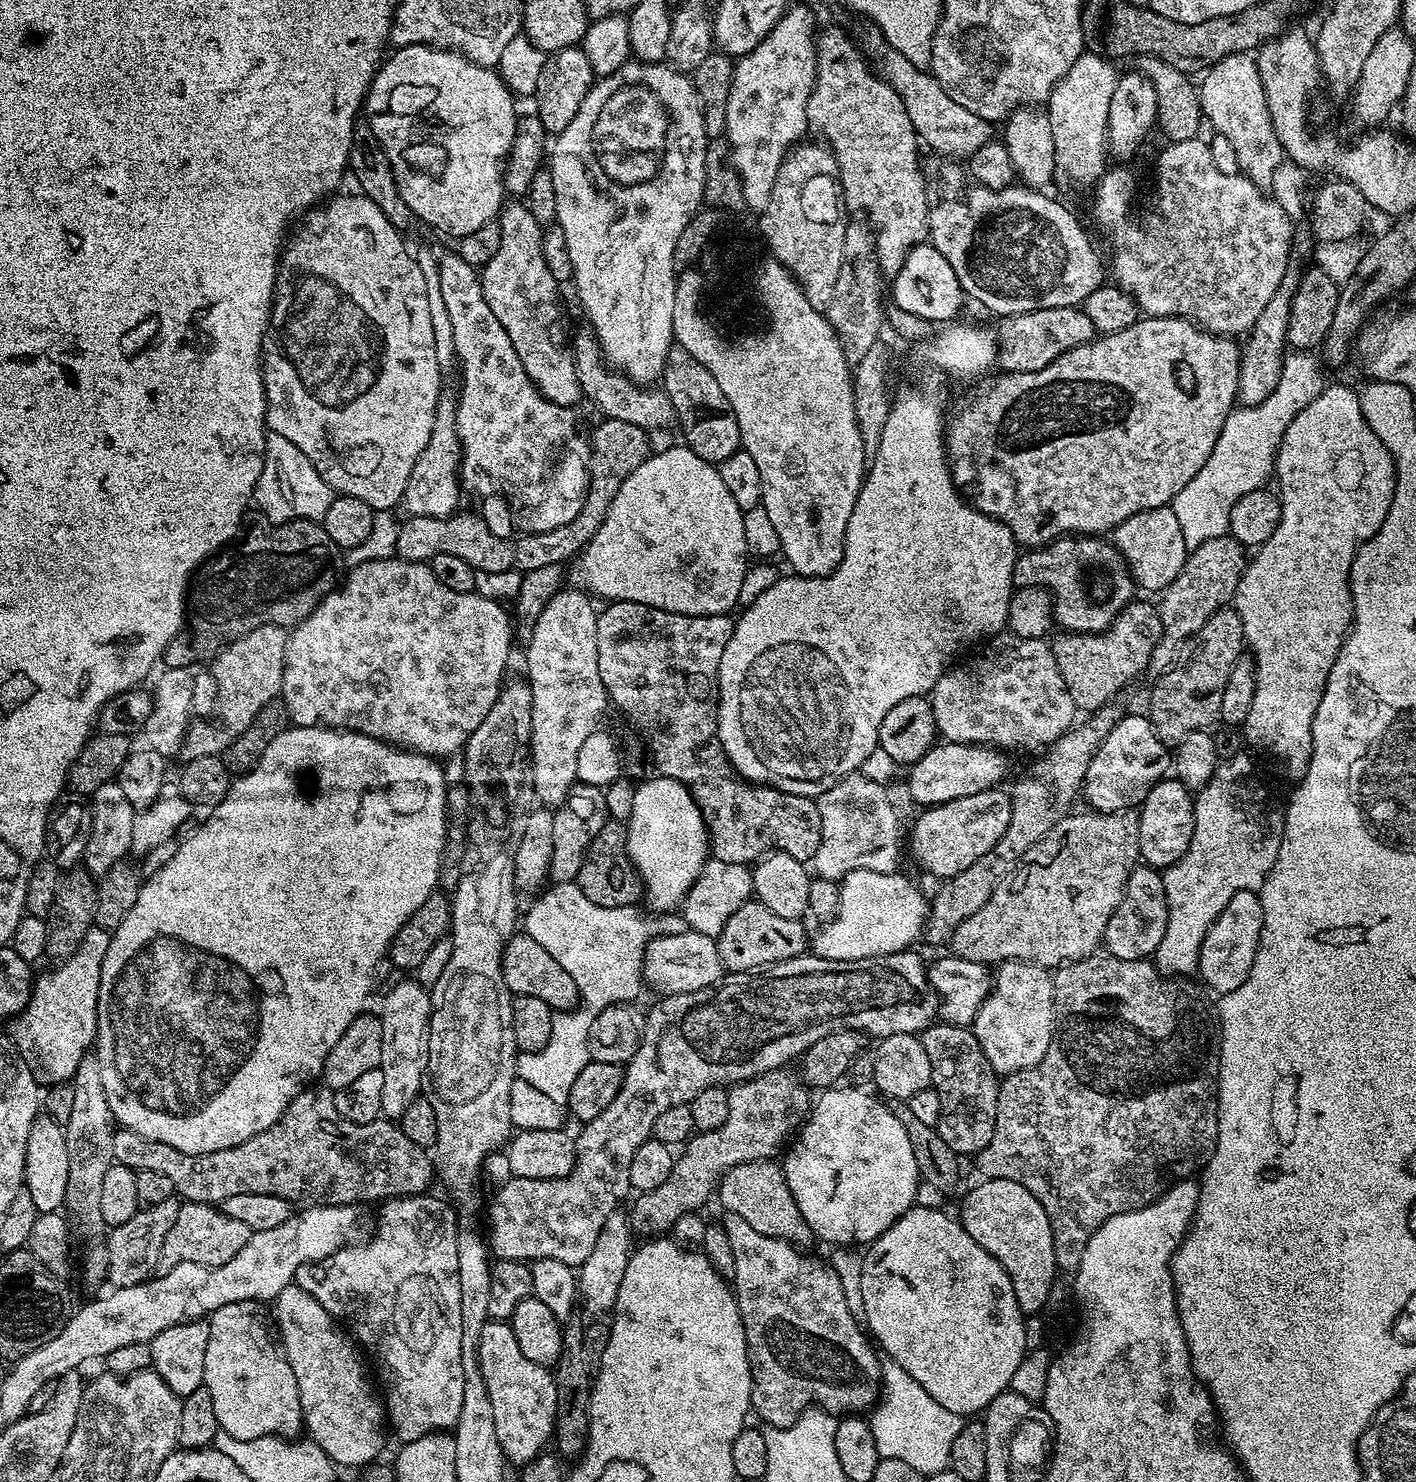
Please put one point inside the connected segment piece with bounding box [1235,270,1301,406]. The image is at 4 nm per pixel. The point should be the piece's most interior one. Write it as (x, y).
(1261, 357)

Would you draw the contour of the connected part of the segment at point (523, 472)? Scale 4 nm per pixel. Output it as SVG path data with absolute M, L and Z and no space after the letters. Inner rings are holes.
M455 251L439 253L437 263L438 281L441 286L443 305L446 306L447 317L450 318L451 329L453 330L455 359L460 368L460 396L456 400L456 429L460 439L460 486L465 493L475 496L477 492L496 492L496 488L508 488L512 496L516 492L524 492L528 496L528 504L536 504L532 512L528 512L528 520L532 520L532 528L539 532L554 530L555 527L565 526L566 523L573 521L577 517L579 510L582 509L584 496L587 494L588 476L589 476L589 437L580 436L580 428L576 425L575 411L572 408L563 408L554 402L550 402L537 390L534 382L522 370L522 362L518 362L518 354L514 351L514 342L510 342L510 334L502 330L502 322L494 318L494 310L486 303L486 298L482 294L480 285L480 272L475 267L468 265L462 257Z

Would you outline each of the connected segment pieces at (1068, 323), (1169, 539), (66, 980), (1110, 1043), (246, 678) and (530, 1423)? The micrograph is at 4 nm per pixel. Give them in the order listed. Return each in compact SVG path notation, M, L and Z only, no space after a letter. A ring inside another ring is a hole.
M1079 307L1030 310L1026 314L1005 316L999 321L995 337L996 364L1004 372L1033 372L1054 362L1062 354L1087 344L1097 335L1096 327Z
M1171 506L1142 510L1126 518L1126 522L1112 529L1110 540L1128 565L1135 587L1145 588L1148 592L1156 592L1155 594L1163 593L1164 589L1169 588L1188 561L1190 549L1186 546L1186 538L1182 538L1182 528L1178 526L1178 518Z
M92 926L85 938L77 946L76 952L67 959L59 961L49 972L35 977L32 986L32 997L28 1005L18 1016L11 1017L12 1024L6 1029L18 1055L24 1059L25 1066L31 1070L36 1083L41 1086L51 1086L71 1081L78 1070L84 1056L89 1055L90 1049L96 1042L96 1019L98 1018L98 982L102 974L102 958L106 958L109 933L97 926Z
M1190 982L1188 990L1190 992L1059 992L1055 996L1058 1005L1058 1038L1053 1039L1050 1050L1046 1050L1042 1062L1038 1062L1026 1070L1007 1073L999 1081L999 1088L997 1090L997 1118L994 1122L993 1137L984 1149L974 1156L974 1162L976 1162L977 1170L981 1172L979 1174L981 1177L989 1180L1006 1178L1010 1182L1018 1182L1018 1186L1026 1186L1026 1190L1030 1190L1030 1194L1034 1194L1034 1198L1038 1198L1038 1202L1042 1202L1042 1210L1046 1210L1046 1218L1050 1218L1050 1230L1054 1234L1054 1258L1056 1259L1057 1269L1061 1273L1075 1273L1076 1267L1082 1262L1082 1250L1086 1250L1086 1242L1090 1242L1094 1230L1098 1230L1098 1226L1102 1226L1102 1222L1114 1218L1114 1214L1126 1214L1130 1210L1138 1210L1142 1206L1154 1203L1173 1184L1177 1184L1180 1180L1195 1177L1214 1154L1216 1139L1218 1138L1218 1102L1216 1101L1216 1091L1218 1090L1218 1082L1220 1081L1220 1033L1218 1031L1218 1020L1214 1015L1213 1009L1211 1012L1208 1009L1207 1002L1200 997L1201 989L1195 983Z
M263 624L216 653L211 664L212 676L216 679L216 704L220 707L220 728L216 724L189 723L178 753L181 761L220 756L245 732L250 722L254 722L257 714L279 697L287 641L285 629Z
M489 1319L478 1342L480 1373L494 1405L494 1426L509 1465L525 1466L549 1447L556 1430L556 1382L553 1373L530 1362L514 1338L511 1323Z

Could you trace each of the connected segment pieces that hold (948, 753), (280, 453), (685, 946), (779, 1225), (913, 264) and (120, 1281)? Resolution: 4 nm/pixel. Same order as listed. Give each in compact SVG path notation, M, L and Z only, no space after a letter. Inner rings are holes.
M937 742L932 749L917 763L911 765L908 774L908 796L919 806L945 804L954 798L970 798L970 794L982 794L982 790L990 790L1003 785L1008 776L1008 760L1003 751L989 748L983 744L953 744Z
M268 432L264 438L264 465L256 482L254 504L264 511L265 521L273 525L288 524L292 520L323 521L330 502L334 499L332 488L314 470L310 458L282 438L282 434Z
M691 930L676 935L655 936L644 951L643 983L647 987L649 984L650 987L657 988L657 993L660 994L700 994L719 985L723 976L721 956L718 954L715 937L712 936Z
M775 1159L746 1162L723 1173L718 1185L718 1200L719 1196L727 1215L742 1218L749 1226L754 1226L758 1234L797 1246L813 1243L810 1226L806 1218L802 1218L802 1210L798 1210L798 1202L794 1202L794 1194L790 1194L790 1186L786 1186L784 1169Z
M925 242L918 244L910 250L906 262L902 262L902 270L898 270L891 277L892 300L899 311L906 314L914 314L923 320L933 322L952 322L957 319L960 312L960 303L966 300L966 293L960 287L958 274L954 274L954 266L938 254L938 250L931 244Z
M173 1198L166 1202L158 1202L158 1206L140 1208L134 1214L134 1218L130 1218L130 1222L122 1222L122 1226L113 1228L107 1233L108 1280L113 1285L141 1284L157 1271L166 1234L170 1234L170 1226L174 1226L174 1218L178 1218L180 1205L181 1201Z

